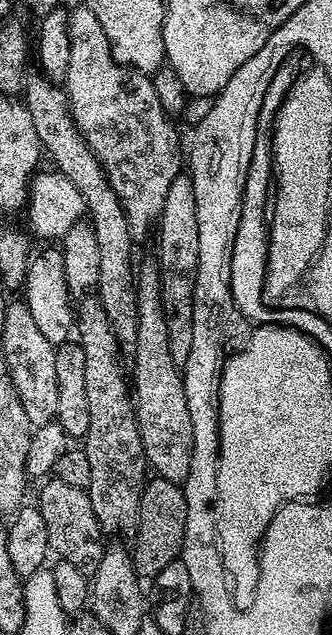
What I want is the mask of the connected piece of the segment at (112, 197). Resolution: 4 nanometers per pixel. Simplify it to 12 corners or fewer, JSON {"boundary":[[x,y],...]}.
{"boundary":[[26,80],[39,145],[87,206],[97,302],[119,354],[137,349],[129,221],[73,121],[66,90]]}

